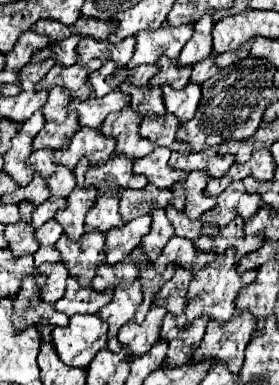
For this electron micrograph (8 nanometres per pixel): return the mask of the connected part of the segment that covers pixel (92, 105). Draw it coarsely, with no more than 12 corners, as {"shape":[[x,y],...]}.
{"shape":[[115,88],[103,98],[79,100],[79,124],[99,128],[109,112],[129,104]]}

